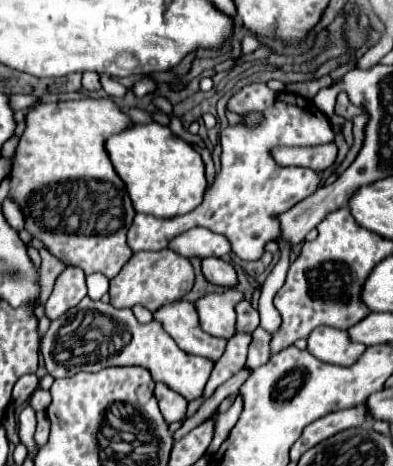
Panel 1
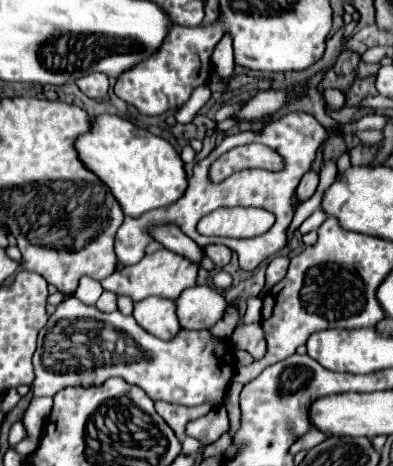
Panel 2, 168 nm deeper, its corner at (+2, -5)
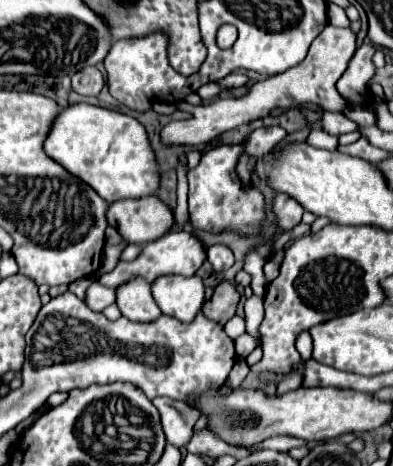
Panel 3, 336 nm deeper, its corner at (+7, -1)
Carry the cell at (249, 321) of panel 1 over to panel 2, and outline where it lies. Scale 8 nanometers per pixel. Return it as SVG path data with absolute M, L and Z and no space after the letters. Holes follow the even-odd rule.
M238 324L229 338L231 348L247 350L255 360L261 360L267 352L265 336L261 332L261 326L255 324Z

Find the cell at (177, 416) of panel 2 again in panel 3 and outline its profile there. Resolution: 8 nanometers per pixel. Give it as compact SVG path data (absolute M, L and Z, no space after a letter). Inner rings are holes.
M156 398L152 404L158 408L162 416L162 428L166 434L166 440L174 446L184 446L190 436L196 420L200 418L200 412L192 406L186 406L182 402L174 402L168 398Z

